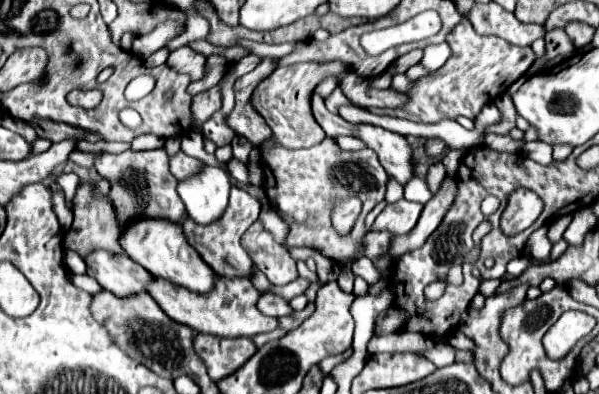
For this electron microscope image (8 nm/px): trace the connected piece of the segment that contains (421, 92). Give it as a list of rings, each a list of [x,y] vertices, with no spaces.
[[[463,18],[463,22],[449,32],[447,44],[453,50],[447,64],[441,70],[433,72],[431,76],[417,80],[415,88],[409,92],[411,98],[403,108],[397,110],[369,108],[369,112],[379,116],[405,118],[423,124],[437,124],[445,118],[455,120],[457,116],[467,116],[473,120],[481,112],[483,104],[497,100],[503,92],[507,92],[507,88],[529,70],[535,58],[529,46],[519,48],[495,36],[477,36],[473,26],[467,22],[467,18]]]

